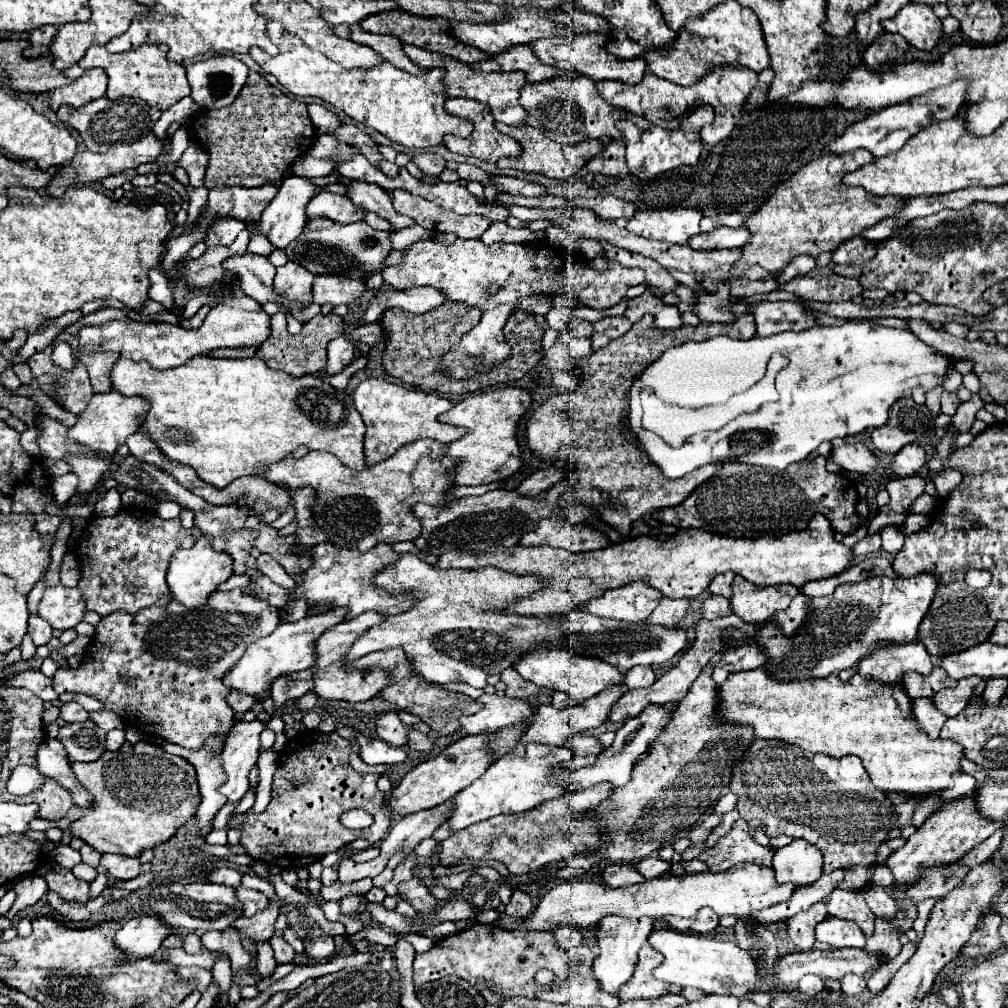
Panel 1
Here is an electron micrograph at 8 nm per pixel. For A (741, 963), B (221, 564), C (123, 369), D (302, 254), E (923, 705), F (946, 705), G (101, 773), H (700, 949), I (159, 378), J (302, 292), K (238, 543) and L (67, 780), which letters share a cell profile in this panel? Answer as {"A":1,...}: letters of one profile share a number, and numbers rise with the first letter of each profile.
{"A":1,"B":2,"C":3,"D":4,"E":5,"F":6,"G":7,"H":1,"I":3,"J":8,"K":9,"L":10}

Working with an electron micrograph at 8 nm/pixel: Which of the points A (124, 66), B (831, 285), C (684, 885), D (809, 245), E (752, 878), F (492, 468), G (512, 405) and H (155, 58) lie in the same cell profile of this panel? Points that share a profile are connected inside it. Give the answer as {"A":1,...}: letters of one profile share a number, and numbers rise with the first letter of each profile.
{"A":1,"B":2,"C":3,"D":4,"E":3,"F":5,"G":5,"H":1}

